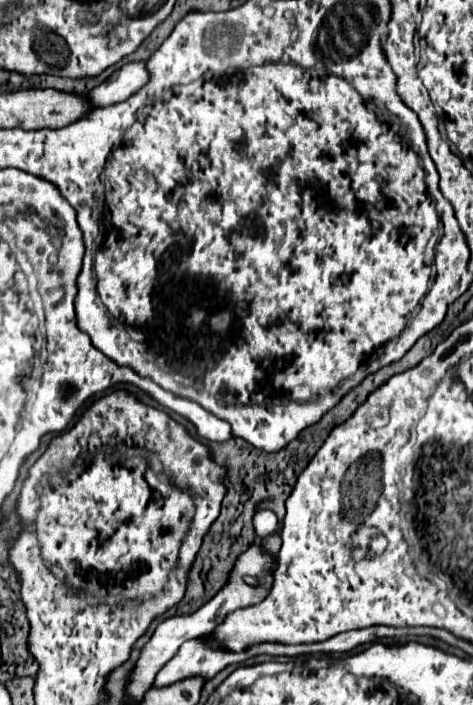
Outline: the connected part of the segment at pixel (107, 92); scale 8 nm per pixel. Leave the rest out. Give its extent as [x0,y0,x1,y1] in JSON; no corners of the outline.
[88,62,148,108]

